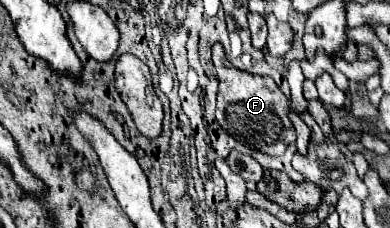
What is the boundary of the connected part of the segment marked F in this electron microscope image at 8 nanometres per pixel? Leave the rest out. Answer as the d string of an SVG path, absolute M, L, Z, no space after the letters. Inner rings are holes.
M222 44L212 46L212 62L220 80L220 90L218 90L218 110L216 118L220 126L240 144L260 150L266 154L280 156L284 150L294 144L296 134L294 126L288 118L288 98L282 94L282 90L276 86L276 82L270 76L254 76L246 74L238 68L234 68L226 54Z

